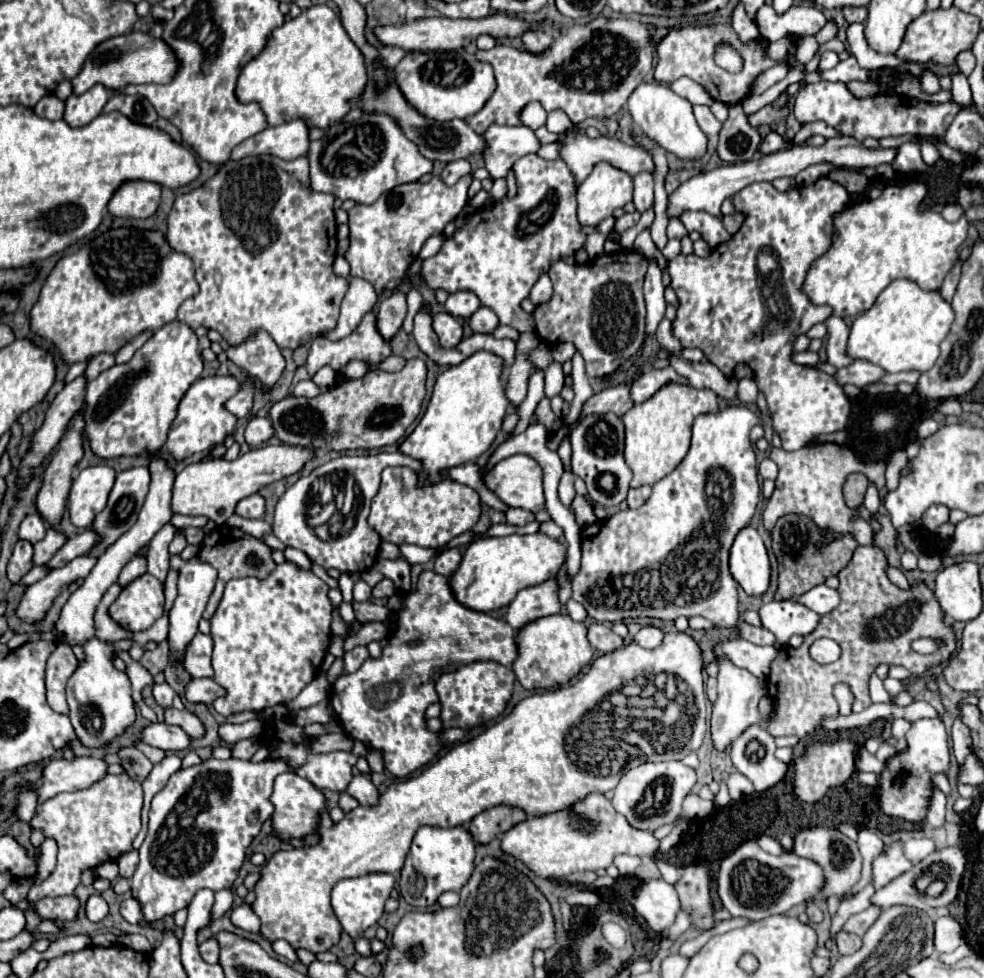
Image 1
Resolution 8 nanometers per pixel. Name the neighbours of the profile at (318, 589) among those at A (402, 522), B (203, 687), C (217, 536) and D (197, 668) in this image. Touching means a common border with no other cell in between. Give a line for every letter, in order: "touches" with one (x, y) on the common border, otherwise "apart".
A: apart
B: touches (219, 685)
C: touches (239, 578)
D: touches (211, 655)

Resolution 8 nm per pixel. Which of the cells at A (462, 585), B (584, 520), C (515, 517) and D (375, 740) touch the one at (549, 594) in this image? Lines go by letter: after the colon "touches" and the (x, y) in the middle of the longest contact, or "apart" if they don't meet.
A: touches (530, 587)
B: apart
C: apart
D: touches (510, 625)

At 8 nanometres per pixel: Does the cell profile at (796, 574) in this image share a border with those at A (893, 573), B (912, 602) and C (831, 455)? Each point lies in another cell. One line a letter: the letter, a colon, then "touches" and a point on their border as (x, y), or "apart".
A: apart
B: touches (848, 561)
C: touches (805, 515)

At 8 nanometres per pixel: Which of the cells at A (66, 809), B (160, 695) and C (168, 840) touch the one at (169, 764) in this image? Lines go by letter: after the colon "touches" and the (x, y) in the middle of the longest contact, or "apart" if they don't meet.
A: touches (140, 815)
B: apart
C: touches (150, 806)

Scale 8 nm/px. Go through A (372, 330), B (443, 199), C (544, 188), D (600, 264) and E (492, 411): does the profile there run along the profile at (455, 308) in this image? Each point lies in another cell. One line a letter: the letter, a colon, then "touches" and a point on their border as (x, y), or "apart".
A: apart
B: apart
C: touches (471, 291)
D: apart
E: apart

